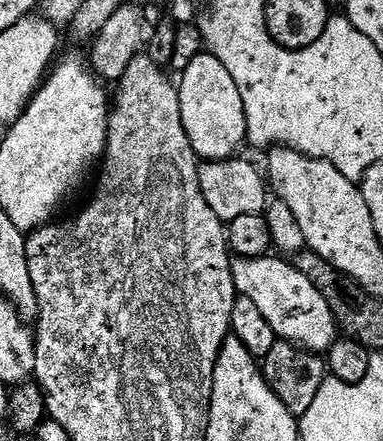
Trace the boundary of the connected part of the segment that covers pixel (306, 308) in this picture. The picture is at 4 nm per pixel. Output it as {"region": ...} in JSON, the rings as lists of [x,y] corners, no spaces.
{"region":[[[283,257],[271,258],[232,258],[231,273],[236,292],[242,298],[253,301],[253,305],[257,305],[261,317],[265,317],[273,333],[282,342],[298,347],[301,351],[326,353],[336,341],[337,328],[325,297],[317,293],[313,281],[309,281],[305,273],[297,273],[294,262]]]}

